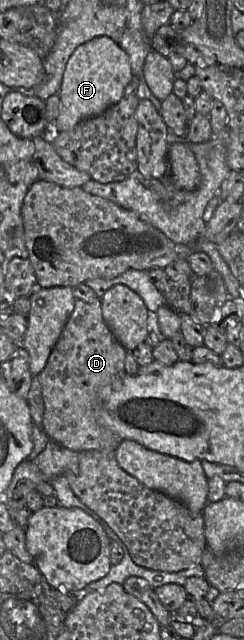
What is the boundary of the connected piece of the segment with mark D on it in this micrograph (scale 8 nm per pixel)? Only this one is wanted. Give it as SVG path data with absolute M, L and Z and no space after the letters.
M99 297L93 302L76 299L74 310L53 347L45 368L37 376L44 401L41 428L50 440L75 452L115 451L123 439L102 423L101 406L112 393L114 380L125 373L126 353L127 350L115 338L103 319Z

